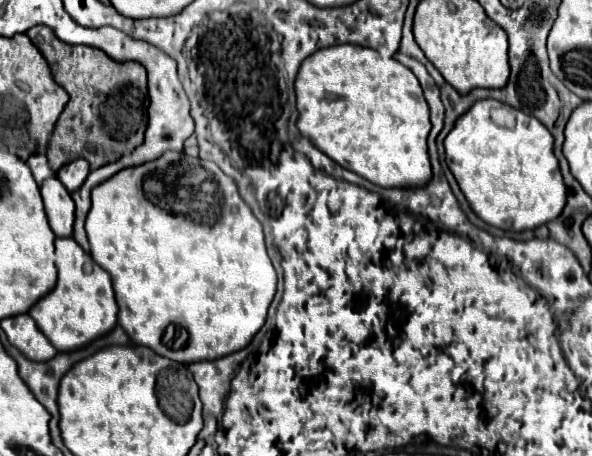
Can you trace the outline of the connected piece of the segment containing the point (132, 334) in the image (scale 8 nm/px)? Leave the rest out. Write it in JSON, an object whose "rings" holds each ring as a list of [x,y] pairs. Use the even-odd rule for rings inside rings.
{"rings":[[[166,152],[154,162],[124,168],[118,174],[114,174],[112,178],[104,180],[102,184],[94,186],[92,188],[92,208],[86,218],[86,234],[88,234],[92,258],[112,276],[116,302],[118,302],[118,324],[126,330],[128,338],[134,344],[152,348],[160,356],[172,358],[182,364],[192,364],[196,360],[216,360],[220,356],[242,350],[250,344],[254,334],[262,328],[262,324],[266,320],[268,306],[276,294],[276,270],[274,270],[270,256],[266,252],[266,246],[264,246],[262,224],[252,214],[248,204],[240,198],[234,180],[230,176],[226,176],[218,166],[214,166],[212,184],[220,184],[220,192],[224,192],[224,208],[220,208],[220,220],[188,220],[188,216],[180,216],[180,212],[176,212],[176,208],[168,208],[168,200],[172,200],[172,196],[176,196],[176,184],[180,184],[180,176],[184,176],[184,168],[188,168],[188,156],[184,156],[180,152]]]}

